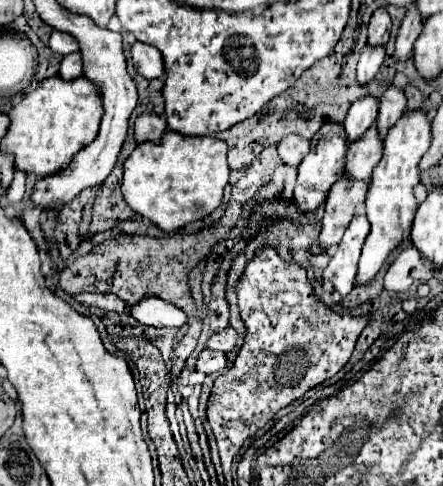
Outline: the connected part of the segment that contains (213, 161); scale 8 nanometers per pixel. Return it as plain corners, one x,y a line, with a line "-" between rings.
167,131
159,145
155,143
139,143
137,149
129,155
123,167
123,183
121,193
125,203
139,213
141,217
149,219
161,231
171,233
191,225
199,219
205,219
223,203
223,193
229,183
229,165
227,165
227,145
217,137
189,137
175,131

